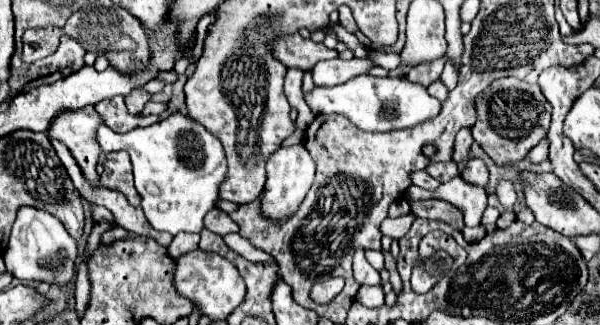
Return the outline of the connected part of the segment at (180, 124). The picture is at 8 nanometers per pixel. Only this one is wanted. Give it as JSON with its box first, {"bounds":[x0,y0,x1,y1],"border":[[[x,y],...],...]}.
{"bounds":[95,112,227,234],"border":[[[177,112],[153,126],[125,134],[117,134],[101,124],[95,138],[103,152],[125,150],[131,156],[135,188],[143,196],[141,208],[155,230],[169,234],[203,230],[203,216],[215,206],[219,184],[227,172],[225,152],[211,132]]]}

